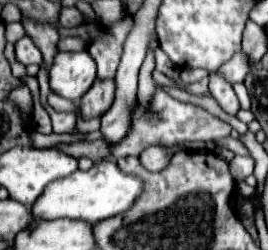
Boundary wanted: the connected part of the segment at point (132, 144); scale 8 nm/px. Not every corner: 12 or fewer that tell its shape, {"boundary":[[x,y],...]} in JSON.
{"boundary":[[156,90],[112,150],[138,156],[152,144],[220,140],[232,126]]}

